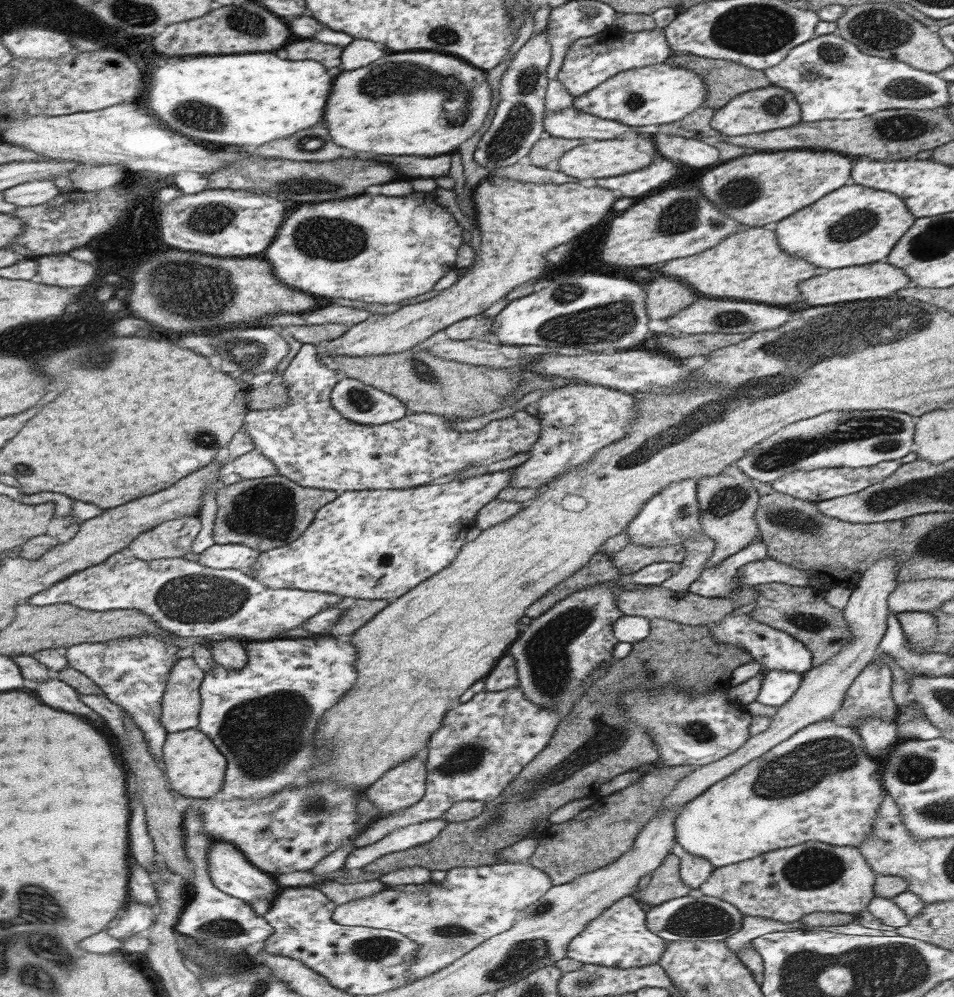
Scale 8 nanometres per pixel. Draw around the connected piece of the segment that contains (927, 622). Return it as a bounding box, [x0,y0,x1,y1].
[896,611,937,653]

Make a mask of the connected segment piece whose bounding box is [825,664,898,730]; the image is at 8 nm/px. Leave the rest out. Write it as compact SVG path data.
M869 665L866 666L858 677L850 684L846 695L844 696L842 707L840 710L834 711L830 717L825 720L830 720L838 726L846 726L854 728L860 725L860 718L870 716L870 718L882 718L882 720L894 720L898 714L898 706L892 700L892 674L886 666Z

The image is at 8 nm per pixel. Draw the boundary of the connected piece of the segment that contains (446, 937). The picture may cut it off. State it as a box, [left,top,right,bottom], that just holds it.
[335,862,552,981]

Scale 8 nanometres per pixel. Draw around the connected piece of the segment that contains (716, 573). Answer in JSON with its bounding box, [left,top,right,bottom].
[687,535,767,598]

